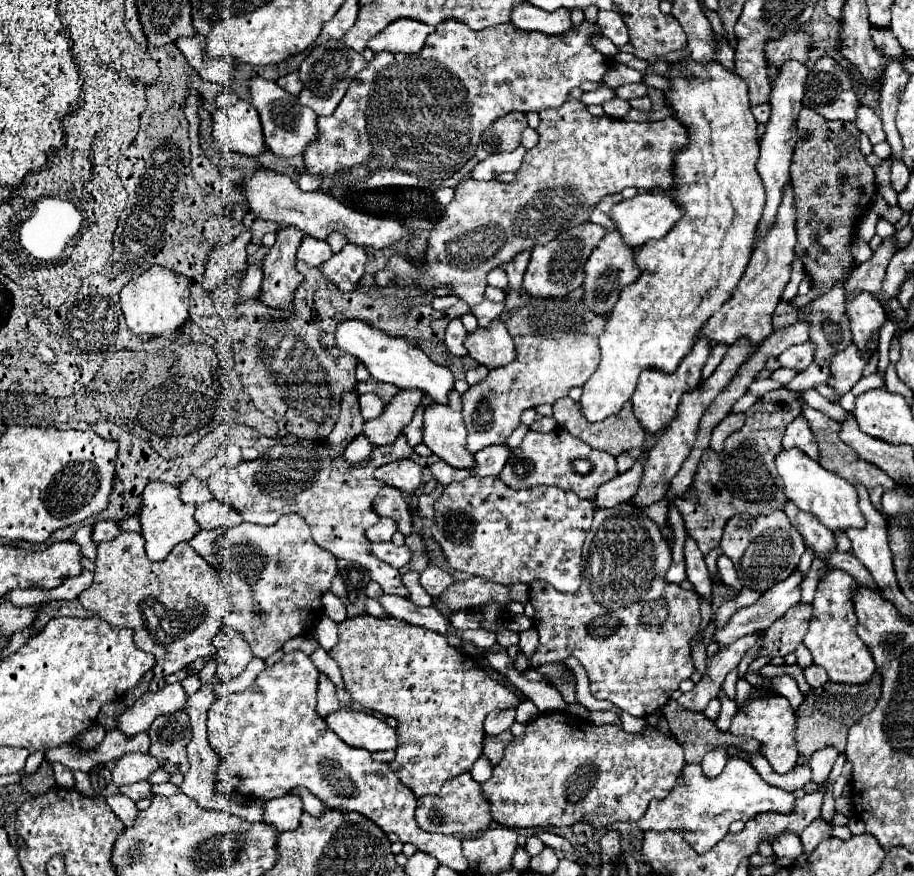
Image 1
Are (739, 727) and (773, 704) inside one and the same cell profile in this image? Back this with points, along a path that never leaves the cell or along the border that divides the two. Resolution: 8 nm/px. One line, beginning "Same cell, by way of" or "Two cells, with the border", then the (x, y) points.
Same cell, by way of (769, 717)

